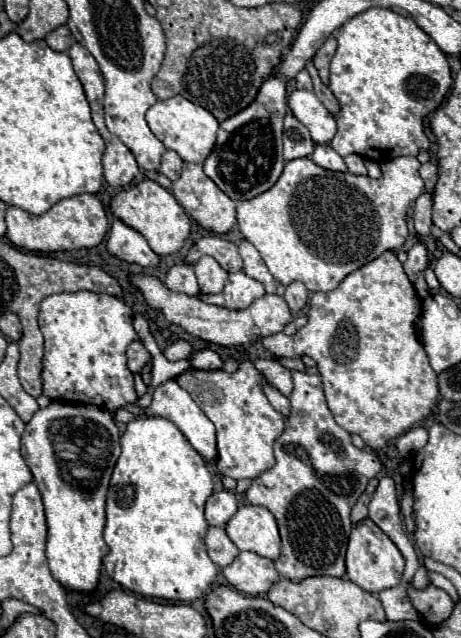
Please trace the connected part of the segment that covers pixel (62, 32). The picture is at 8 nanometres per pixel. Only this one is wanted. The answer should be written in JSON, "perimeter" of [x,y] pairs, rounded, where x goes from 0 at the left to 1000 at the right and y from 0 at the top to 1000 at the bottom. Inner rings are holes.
{"perimeter":[[[130,41],[130,44],[113,47],[95,63],[121,82],[143,82],[161,66],[161,60],[156,60],[156,53],[152,53],[152,47],[143,41]]]}

